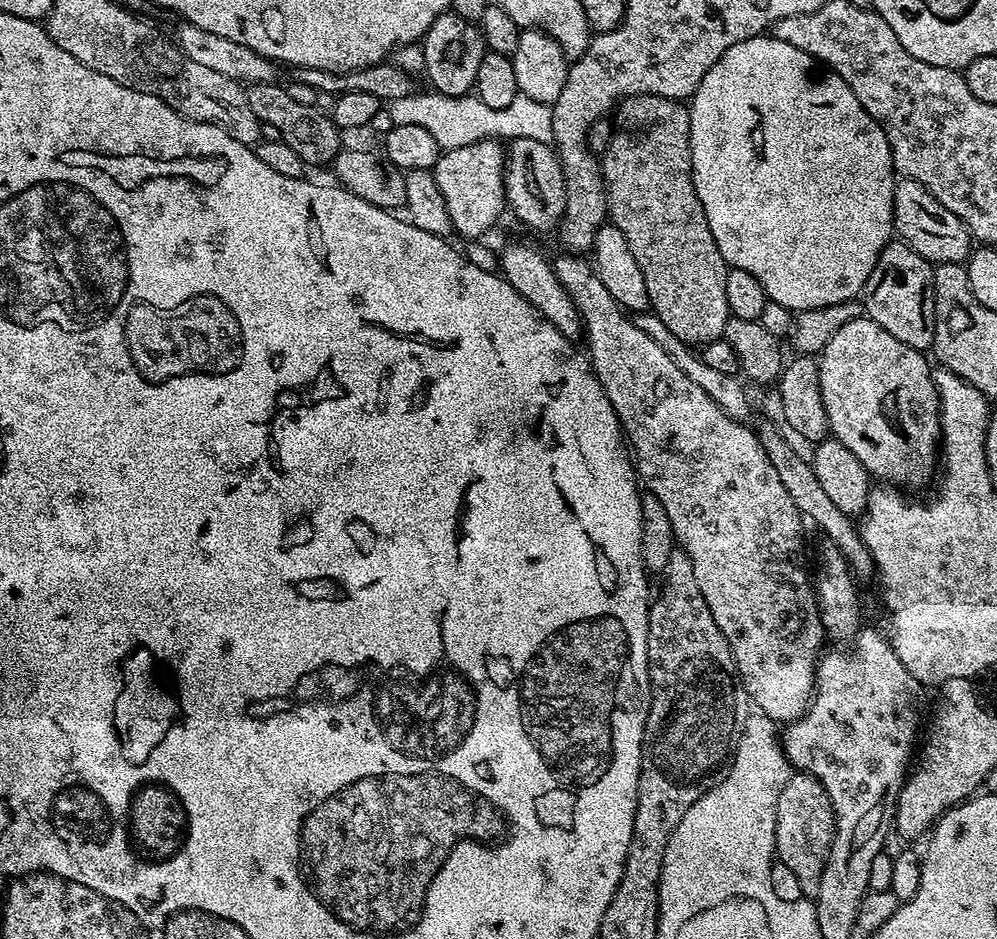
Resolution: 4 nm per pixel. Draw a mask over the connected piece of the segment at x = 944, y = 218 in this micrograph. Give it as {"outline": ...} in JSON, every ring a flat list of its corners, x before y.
{"outline":[[897,179,894,186,894,214,892,215,894,232,899,239,912,247,915,252,922,254,928,263,964,264,972,255,974,241,968,227,958,218,958,214,950,214,934,194,913,180]]}

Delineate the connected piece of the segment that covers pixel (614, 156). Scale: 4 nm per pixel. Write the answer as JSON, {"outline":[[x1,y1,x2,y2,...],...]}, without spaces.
{"outline":[[626,96,619,101,620,117,614,120,612,137,603,145,604,156,600,160,600,172,604,175,604,193,608,199,607,219,618,230,622,230,626,242,630,242,630,254,634,254,634,262,638,262,638,270,642,270,642,278,646,278,646,294,651,311,662,320,663,325,674,334,675,338,689,346,703,346,712,341,719,341,724,334,724,327,729,318,726,302,726,274,729,267,718,250,718,242,714,242,714,234,710,234,710,226,706,222,706,214,702,210,702,202,698,202,698,194,692,181,692,147,690,146,690,114,689,105,679,100,671,100,665,96]]}

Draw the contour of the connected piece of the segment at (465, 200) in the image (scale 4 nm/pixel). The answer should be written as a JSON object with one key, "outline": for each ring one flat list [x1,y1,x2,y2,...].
{"outline":[[499,139,478,140,472,145,441,151,430,176,436,179,439,199,449,211,449,225,465,241,483,237,483,232,506,212,504,198,504,161,506,148]]}

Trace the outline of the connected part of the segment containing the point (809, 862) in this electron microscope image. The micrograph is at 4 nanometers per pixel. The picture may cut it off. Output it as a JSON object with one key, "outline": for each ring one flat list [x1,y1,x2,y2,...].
{"outline":[[793,771,792,777,782,786,778,794,776,807,776,856,779,863,790,866,794,875,798,877,798,886,802,886,805,897,815,898,818,894,818,882,822,878,824,860,832,845,832,836,836,832,836,815,832,813,832,803,822,786,809,772]]}

